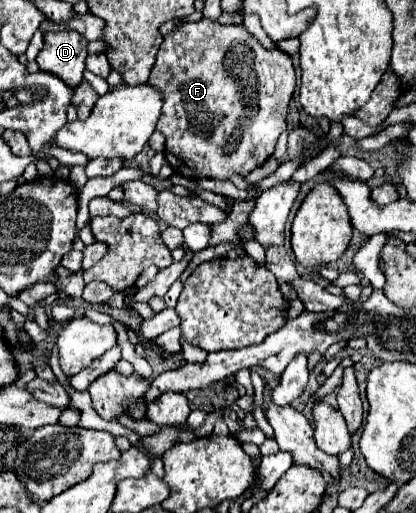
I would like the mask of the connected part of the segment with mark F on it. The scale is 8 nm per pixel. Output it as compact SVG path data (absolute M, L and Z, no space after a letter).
M202 18L200 22L180 24L172 34L164 36L148 84L164 96L156 130L166 136L164 154L172 170L192 180L230 180L234 174L248 176L272 156L278 136L286 128L286 110L296 76L292 60L278 48L262 48L260 42L246 32L244 24L222 26Z

